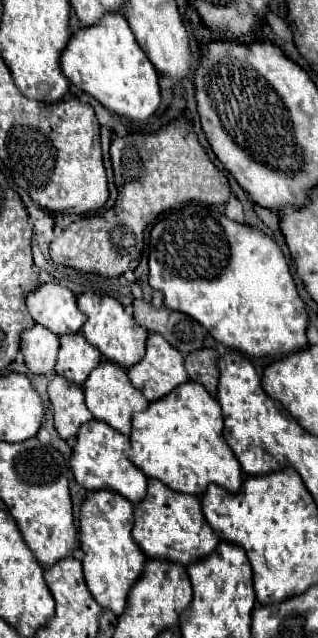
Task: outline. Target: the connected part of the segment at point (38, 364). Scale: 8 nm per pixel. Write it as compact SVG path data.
M40 324L22 332L20 350L22 350L24 362L32 374L52 372L56 354L58 354L58 346L60 346L58 336L48 332L48 328L40 328Z

